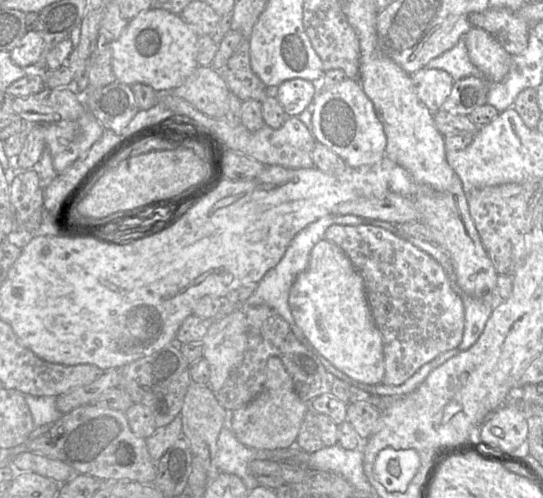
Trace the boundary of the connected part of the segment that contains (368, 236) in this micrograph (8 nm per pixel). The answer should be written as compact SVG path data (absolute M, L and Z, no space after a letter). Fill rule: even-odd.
M369 223L331 225L325 232L325 239L333 242L349 257L364 280L375 322L382 335L385 362L383 384L400 385L441 353L458 347L464 332L463 300L435 259L390 231Z

